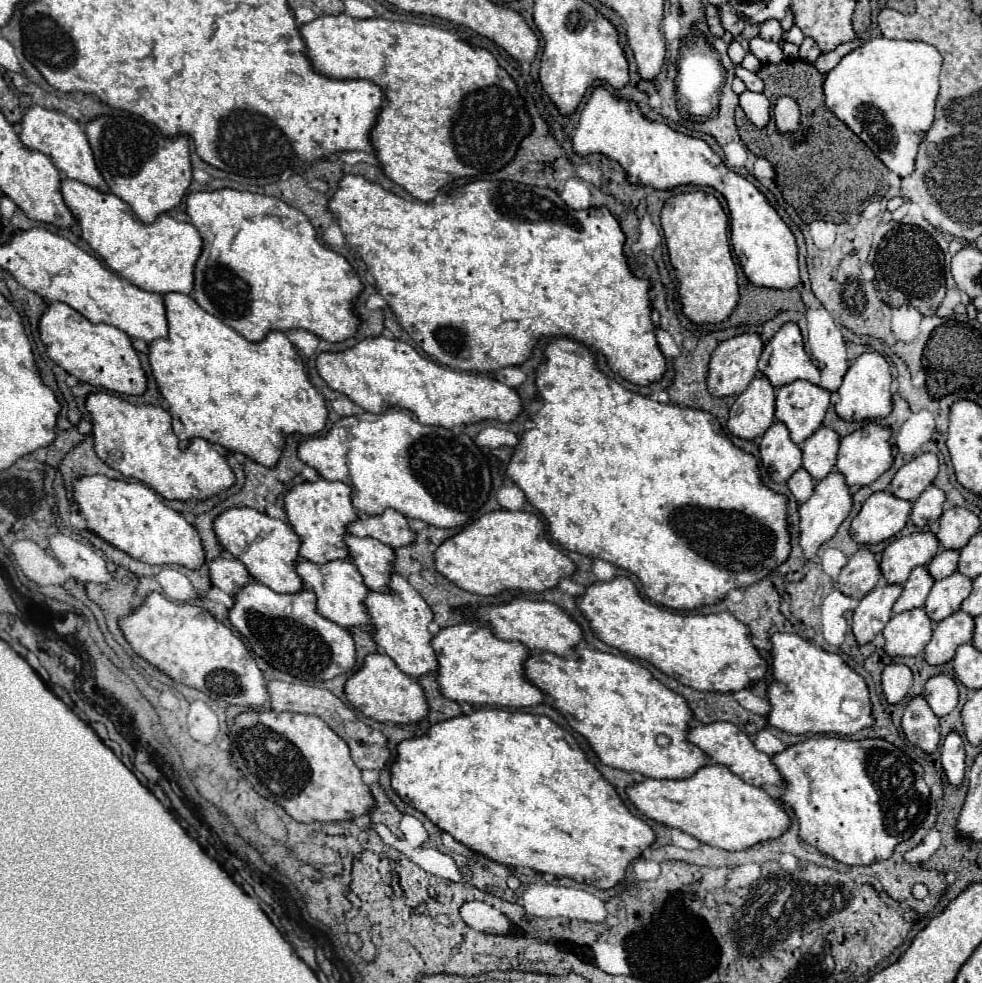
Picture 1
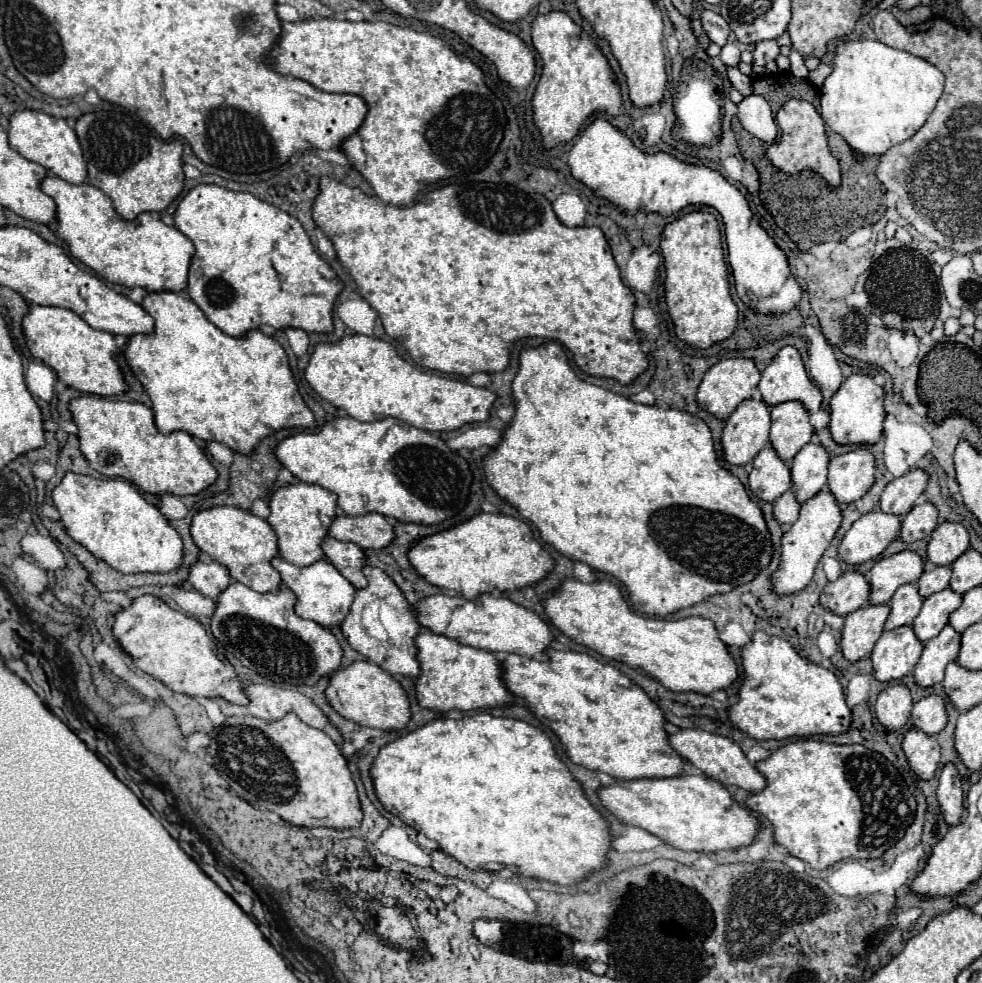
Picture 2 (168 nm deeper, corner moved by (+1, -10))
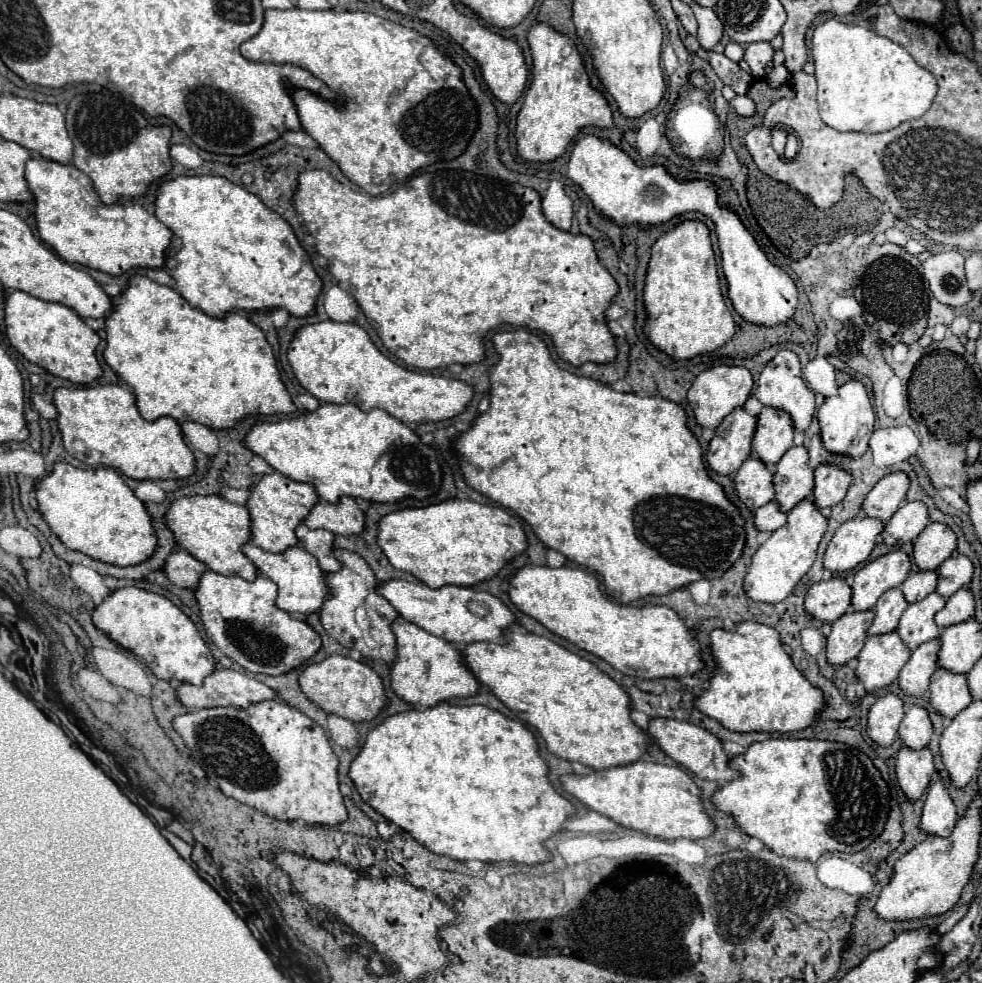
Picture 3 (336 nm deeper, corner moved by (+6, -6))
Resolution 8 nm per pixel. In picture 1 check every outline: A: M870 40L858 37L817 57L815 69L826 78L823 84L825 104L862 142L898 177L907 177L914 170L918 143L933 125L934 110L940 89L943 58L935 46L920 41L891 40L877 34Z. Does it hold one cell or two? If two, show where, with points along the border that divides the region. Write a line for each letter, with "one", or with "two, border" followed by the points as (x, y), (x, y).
A: two, border (867, 38), (861, 45), (851, 49), (825, 74)

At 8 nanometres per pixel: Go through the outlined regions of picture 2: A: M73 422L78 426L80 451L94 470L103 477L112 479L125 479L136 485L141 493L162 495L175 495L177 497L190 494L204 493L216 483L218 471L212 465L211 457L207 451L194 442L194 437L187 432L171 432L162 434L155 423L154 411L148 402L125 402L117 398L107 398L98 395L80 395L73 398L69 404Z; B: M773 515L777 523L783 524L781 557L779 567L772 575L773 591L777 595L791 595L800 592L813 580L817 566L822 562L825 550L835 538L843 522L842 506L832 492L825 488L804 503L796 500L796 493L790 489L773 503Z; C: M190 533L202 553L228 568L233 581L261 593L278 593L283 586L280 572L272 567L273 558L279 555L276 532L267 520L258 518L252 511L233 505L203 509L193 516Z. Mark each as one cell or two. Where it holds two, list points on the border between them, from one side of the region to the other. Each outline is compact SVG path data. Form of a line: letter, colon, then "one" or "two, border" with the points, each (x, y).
A: one
B: two, border (801, 503), (798, 517), (789, 526), (784, 528)
C: one

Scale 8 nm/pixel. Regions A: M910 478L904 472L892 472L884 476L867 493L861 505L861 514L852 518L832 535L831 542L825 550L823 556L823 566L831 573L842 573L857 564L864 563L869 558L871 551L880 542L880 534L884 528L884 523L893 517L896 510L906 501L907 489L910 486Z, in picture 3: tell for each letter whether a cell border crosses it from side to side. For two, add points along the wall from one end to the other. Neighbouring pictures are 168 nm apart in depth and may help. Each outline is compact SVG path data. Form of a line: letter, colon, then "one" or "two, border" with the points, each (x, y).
A: two, border (861, 514), (876, 517), (884, 522)

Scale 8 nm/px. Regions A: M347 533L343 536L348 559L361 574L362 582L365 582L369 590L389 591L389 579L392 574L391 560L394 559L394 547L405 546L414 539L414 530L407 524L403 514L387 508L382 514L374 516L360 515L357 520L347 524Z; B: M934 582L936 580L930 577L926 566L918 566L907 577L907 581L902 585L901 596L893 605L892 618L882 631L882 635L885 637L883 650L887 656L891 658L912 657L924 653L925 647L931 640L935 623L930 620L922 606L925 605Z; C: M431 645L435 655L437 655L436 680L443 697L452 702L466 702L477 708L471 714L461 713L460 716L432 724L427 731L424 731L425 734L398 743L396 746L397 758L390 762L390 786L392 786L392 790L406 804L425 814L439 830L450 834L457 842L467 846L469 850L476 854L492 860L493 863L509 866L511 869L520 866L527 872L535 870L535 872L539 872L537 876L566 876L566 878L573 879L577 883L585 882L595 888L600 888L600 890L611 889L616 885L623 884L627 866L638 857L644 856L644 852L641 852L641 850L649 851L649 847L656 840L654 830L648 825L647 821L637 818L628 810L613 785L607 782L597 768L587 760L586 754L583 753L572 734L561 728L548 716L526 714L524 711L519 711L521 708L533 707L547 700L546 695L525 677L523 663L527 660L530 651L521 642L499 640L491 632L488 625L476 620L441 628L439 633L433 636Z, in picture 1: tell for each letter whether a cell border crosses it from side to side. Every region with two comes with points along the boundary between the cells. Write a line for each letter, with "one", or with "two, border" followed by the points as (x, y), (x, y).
A: two, border (348, 533), (360, 537), (374, 537), (393, 548)
B: two, border (921, 607), (906, 611), (892, 613)
C: two, border (477, 708), (487, 705), (503, 706), (518, 710)

